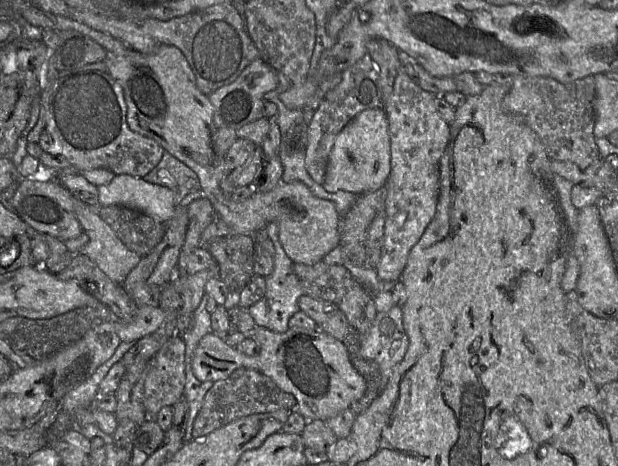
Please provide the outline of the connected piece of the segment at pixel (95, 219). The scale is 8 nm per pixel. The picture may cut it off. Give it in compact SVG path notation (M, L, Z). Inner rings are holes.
M76 200L75 215L89 237L79 254L90 258L113 282L123 284L142 257L125 246L92 206Z

